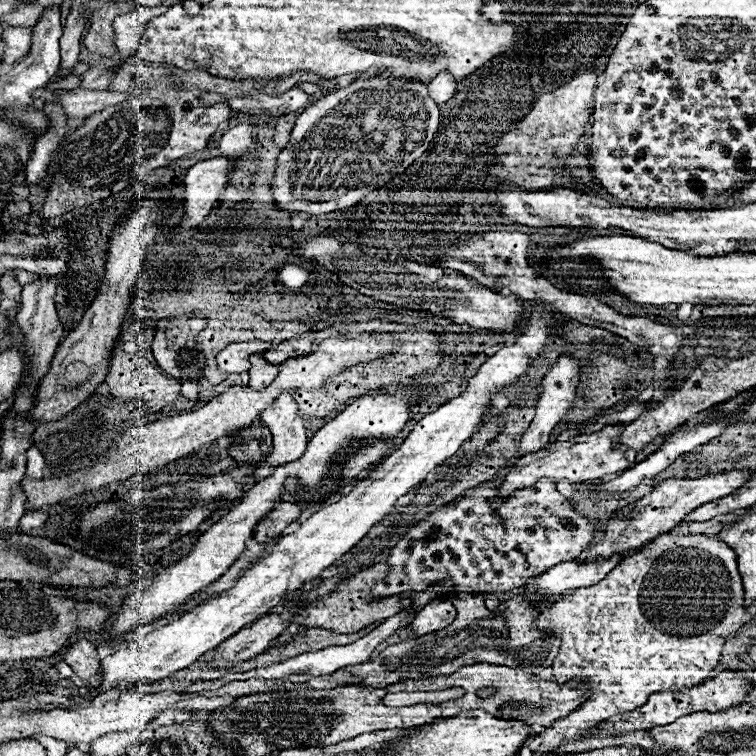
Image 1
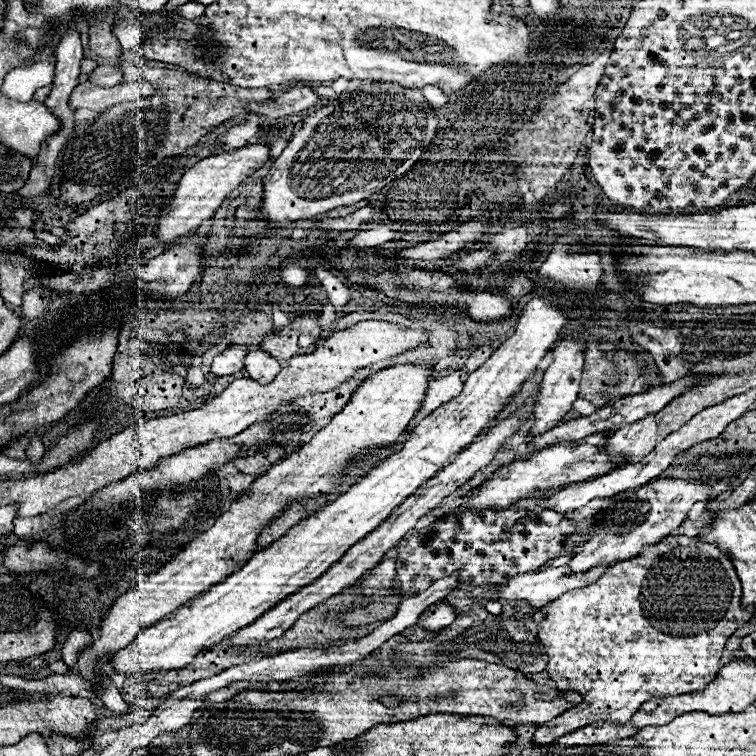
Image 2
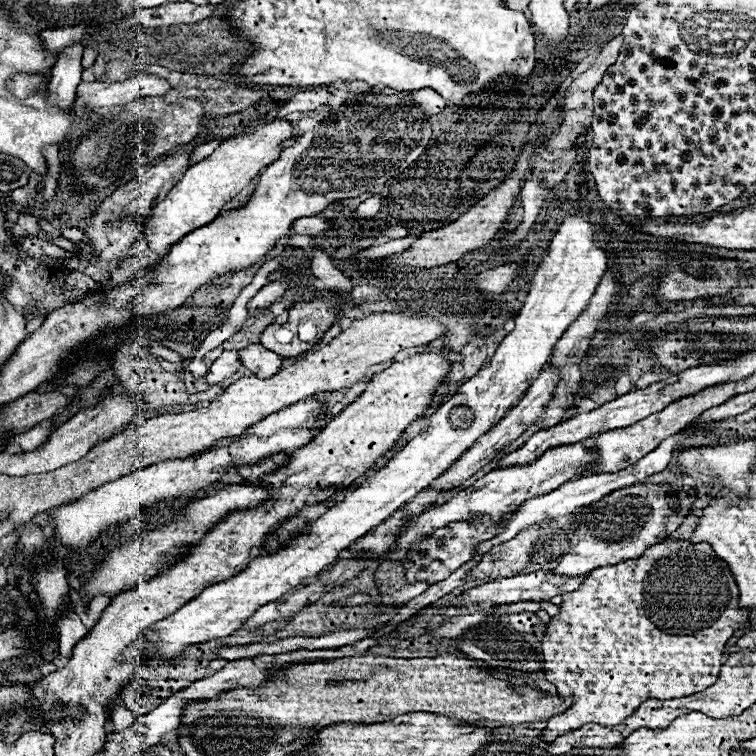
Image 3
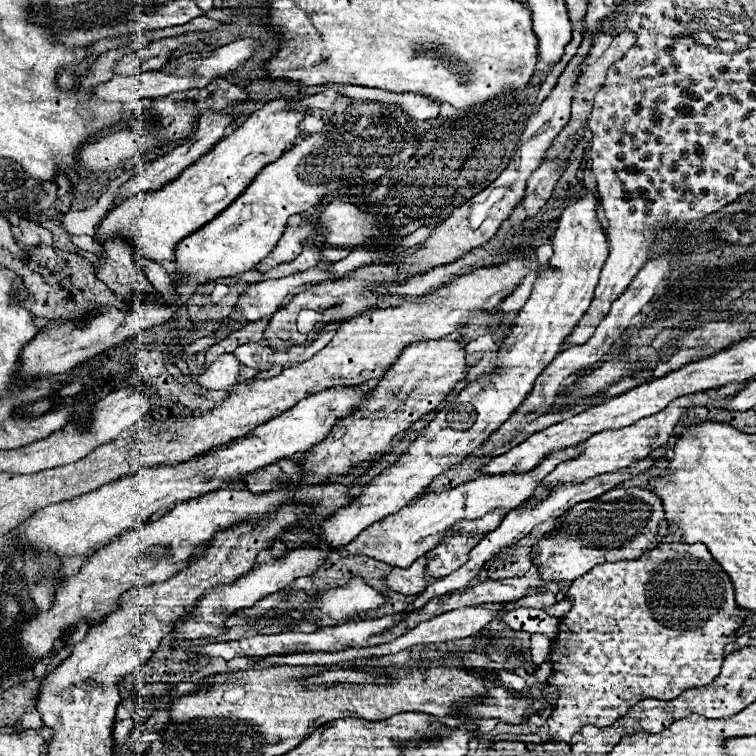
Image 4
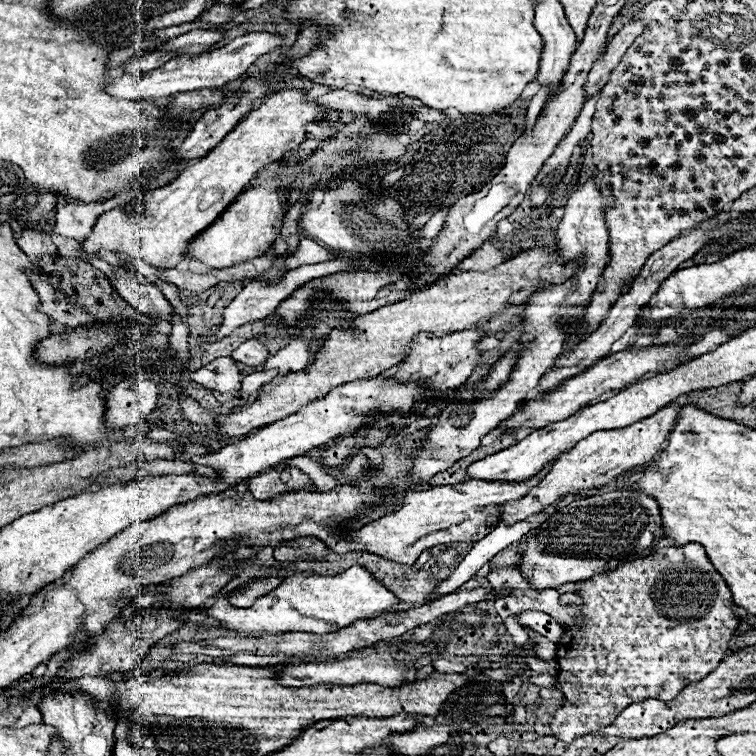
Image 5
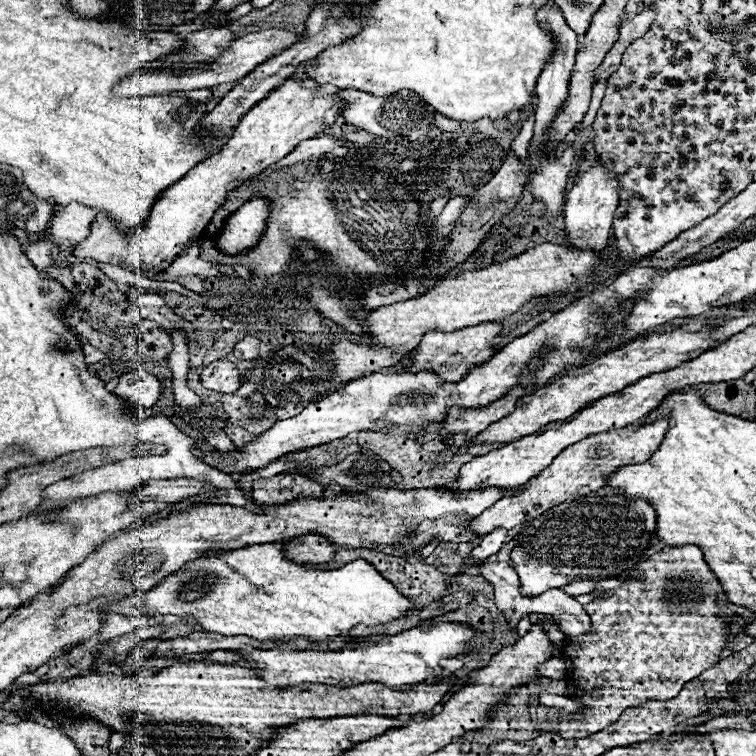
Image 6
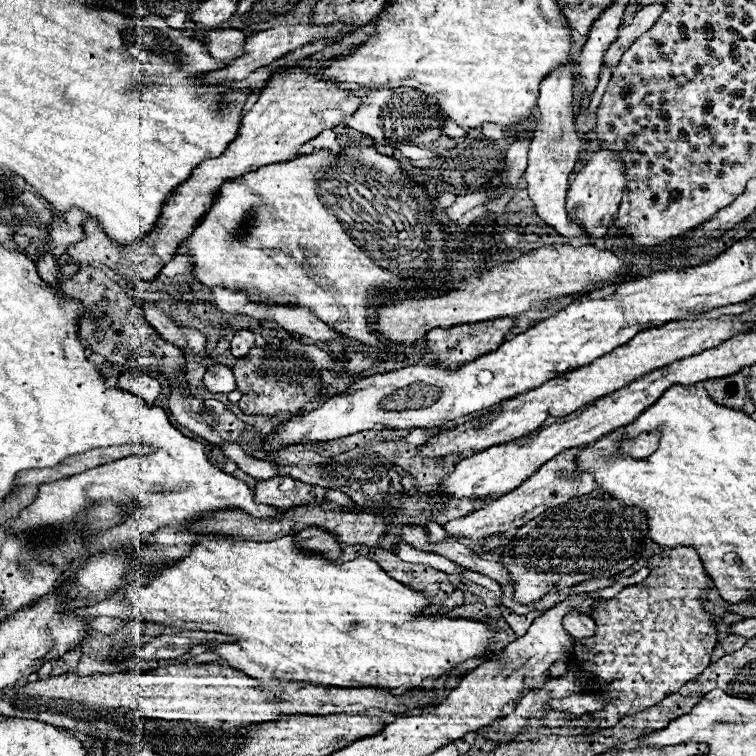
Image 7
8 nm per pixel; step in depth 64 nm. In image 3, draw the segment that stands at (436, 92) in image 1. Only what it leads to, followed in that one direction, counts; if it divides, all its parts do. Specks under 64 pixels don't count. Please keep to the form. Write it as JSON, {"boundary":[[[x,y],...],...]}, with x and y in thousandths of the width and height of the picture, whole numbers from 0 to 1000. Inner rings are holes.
{"boundary":[[[553,119],[553,122],[538,123],[538,126],[545,127],[563,156],[571,156],[571,153],[582,151],[590,140],[587,130],[582,130],[574,119]]]}

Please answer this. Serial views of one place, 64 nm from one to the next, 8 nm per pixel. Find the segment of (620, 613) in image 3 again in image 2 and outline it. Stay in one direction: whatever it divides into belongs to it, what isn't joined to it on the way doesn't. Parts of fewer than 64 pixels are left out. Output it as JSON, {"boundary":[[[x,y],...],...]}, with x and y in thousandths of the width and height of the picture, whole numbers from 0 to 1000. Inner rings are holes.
{"boundary":[[[878,714],[852,722],[852,728],[831,743],[804,749],[786,772],[749,783],[738,794],[722,799],[717,804],[722,820],[714,828],[712,847],[720,852],[725,865],[725,897],[733,899],[743,915],[765,915],[770,929],[730,955],[717,958],[706,971],[706,981],[733,984],[741,974],[788,952],[825,958],[852,929],[857,929],[857,923],[899,921],[937,907],[950,892],[960,847],[997,815],[997,804],[981,807],[979,791],[981,783],[974,754],[963,735],[947,728],[947,720],[937,717],[931,722],[902,722],[884,720]]]}

